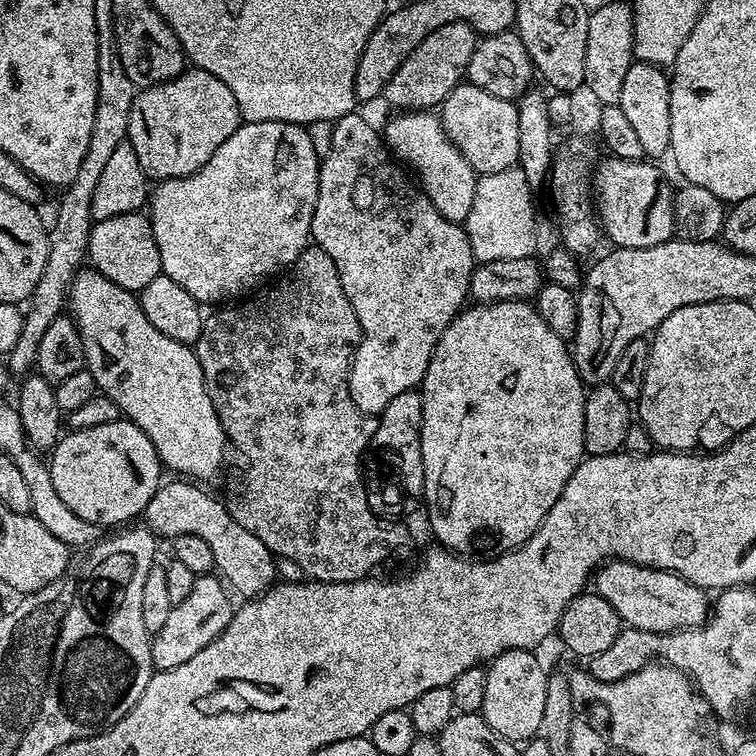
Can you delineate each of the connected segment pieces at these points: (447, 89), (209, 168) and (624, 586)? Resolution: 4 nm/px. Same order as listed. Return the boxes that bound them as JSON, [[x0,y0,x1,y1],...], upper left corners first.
[[383,20,478,110],[150,122,322,306],[594,559,710,632]]

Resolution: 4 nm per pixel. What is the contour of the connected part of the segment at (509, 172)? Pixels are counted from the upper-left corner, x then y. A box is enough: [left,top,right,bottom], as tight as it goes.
[462,167,537,264]

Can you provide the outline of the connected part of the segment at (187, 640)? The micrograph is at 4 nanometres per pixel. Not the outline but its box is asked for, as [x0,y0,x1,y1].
[151,575,234,672]

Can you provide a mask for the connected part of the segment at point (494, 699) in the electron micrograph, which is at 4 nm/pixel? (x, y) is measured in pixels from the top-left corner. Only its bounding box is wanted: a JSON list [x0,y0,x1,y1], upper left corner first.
[479,648,550,742]

